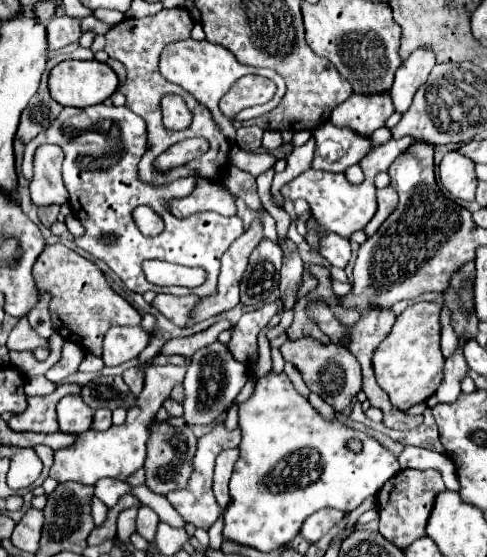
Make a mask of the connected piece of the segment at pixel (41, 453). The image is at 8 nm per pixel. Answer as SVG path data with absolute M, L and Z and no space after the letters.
M37 445L37 447L33 447L35 449L35 453L37 453L37 457L41 459L43 464L43 471L41 471L41 475L39 475L39 479L29 487L29 489L23 489L23 491L19 491L21 495L25 495L27 491L31 491L31 489L35 489L37 485L41 485L47 477L49 477L49 469L51 469L51 465L53 465L53 455L54 451L51 447L45 447L45 445Z

